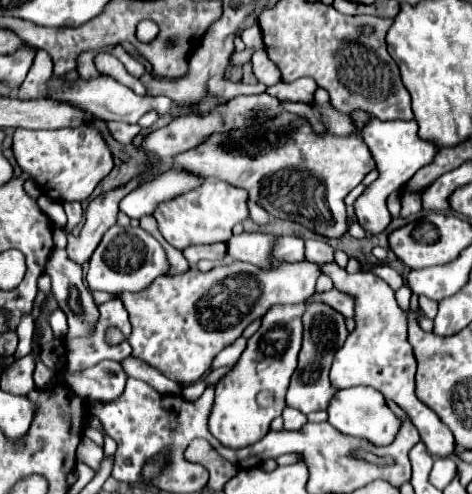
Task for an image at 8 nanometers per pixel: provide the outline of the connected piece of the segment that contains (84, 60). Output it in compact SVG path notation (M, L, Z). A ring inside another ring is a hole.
M90 52L90 54L80 54L80 62L78 62L78 74L82 76L84 80L89 80L100 76L100 73L96 69L94 64L94 58L98 52Z

